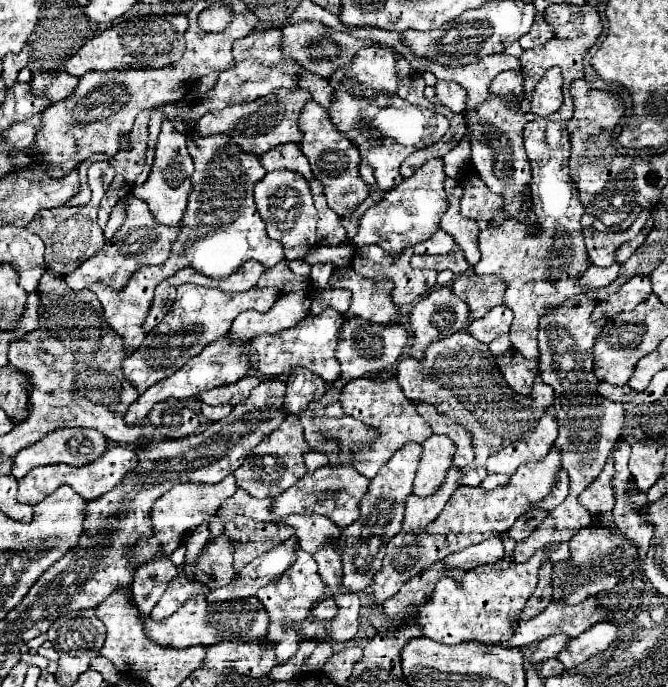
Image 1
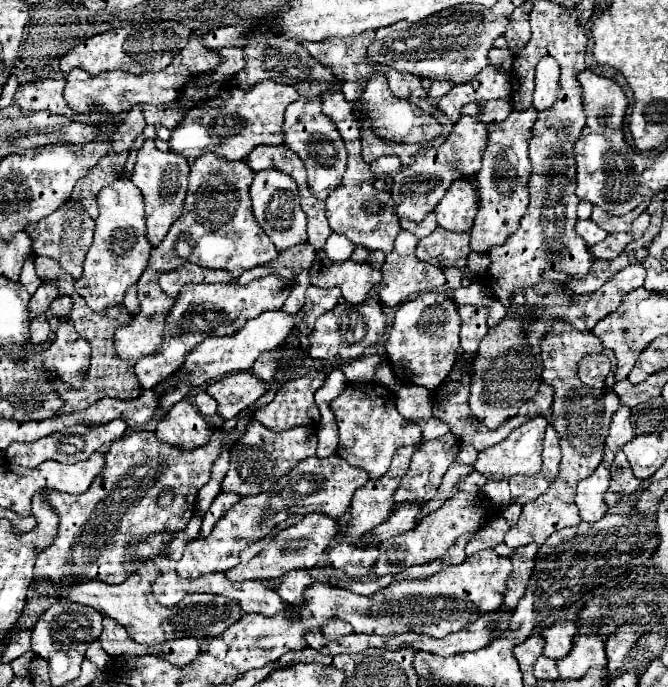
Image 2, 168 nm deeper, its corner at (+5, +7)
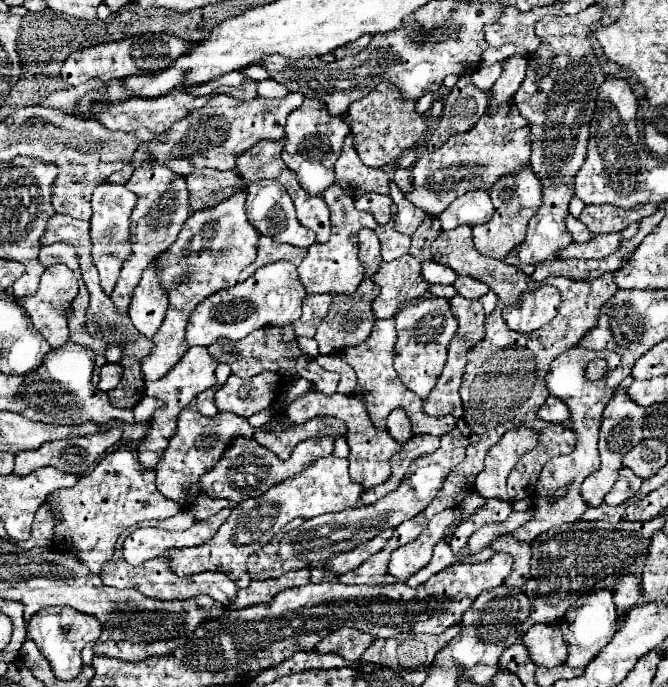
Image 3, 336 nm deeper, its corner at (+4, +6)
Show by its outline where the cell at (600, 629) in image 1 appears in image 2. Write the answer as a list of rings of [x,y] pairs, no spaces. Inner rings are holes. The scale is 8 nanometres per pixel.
[[[556,622],[550,628],[540,630],[544,638],[544,656],[552,660],[564,658],[572,650],[572,638],[576,634],[576,626],[572,622]]]

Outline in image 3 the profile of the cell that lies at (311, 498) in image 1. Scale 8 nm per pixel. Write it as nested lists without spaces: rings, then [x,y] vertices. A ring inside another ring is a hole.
[[[321,457],[307,465],[293,479],[285,479],[279,485],[273,485],[265,495],[241,501],[229,515],[229,519],[219,527],[219,531],[209,539],[209,543],[189,549],[171,551],[171,569],[181,575],[193,575],[203,571],[221,571],[237,583],[237,587],[247,587],[251,577],[247,573],[247,557],[253,555],[257,545],[265,545],[273,539],[279,529],[283,529],[291,519],[303,517],[311,519],[331,511],[343,511],[355,507],[363,487],[349,477],[349,461],[339,457]]]

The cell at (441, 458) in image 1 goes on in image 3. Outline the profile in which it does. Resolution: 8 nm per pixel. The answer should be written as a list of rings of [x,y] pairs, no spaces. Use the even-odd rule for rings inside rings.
[[[457,427],[451,433],[441,435],[441,447],[431,455],[423,455],[423,457],[415,459],[411,463],[409,475],[403,479],[403,483],[395,491],[391,491],[389,495],[379,499],[375,505],[353,507],[353,509],[345,509],[339,513],[325,513],[325,515],[303,521],[301,527],[289,531],[291,535],[287,537],[287,541],[279,543],[277,557],[283,561],[285,559],[305,559],[311,565],[315,565],[317,561],[327,561],[327,557],[331,553],[339,553],[339,549],[333,549],[333,545],[339,541],[363,543],[363,541],[373,539],[383,529],[399,527],[403,521],[421,513],[435,499],[435,495],[443,487],[443,481],[449,475],[449,471],[453,469],[453,465],[457,465],[465,459],[467,445],[469,445],[467,439],[461,435],[461,431],[457,431]],[[411,475],[413,475],[413,483],[409,483]]]

